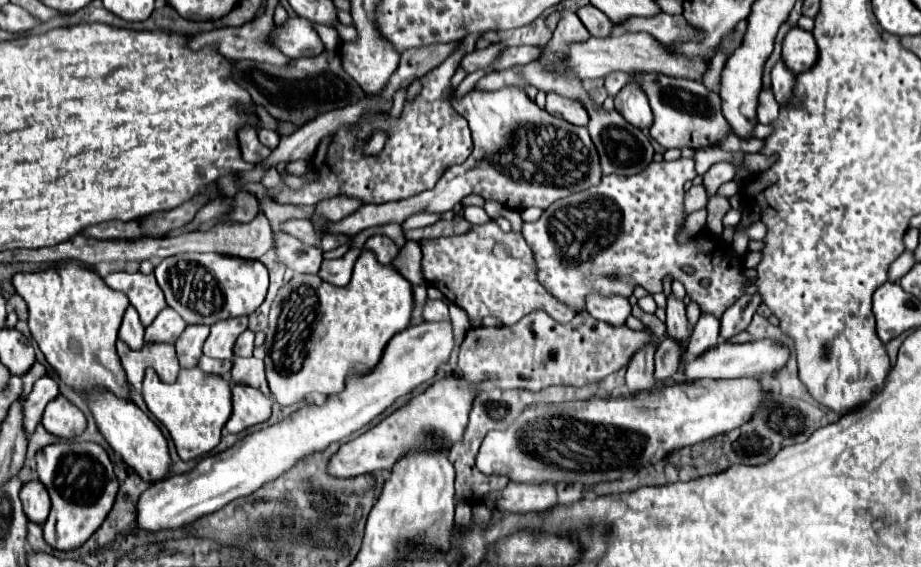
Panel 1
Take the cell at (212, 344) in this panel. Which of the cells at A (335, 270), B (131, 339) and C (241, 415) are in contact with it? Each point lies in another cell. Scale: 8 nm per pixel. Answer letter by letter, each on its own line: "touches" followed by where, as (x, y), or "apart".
A: apart
B: apart
C: apart

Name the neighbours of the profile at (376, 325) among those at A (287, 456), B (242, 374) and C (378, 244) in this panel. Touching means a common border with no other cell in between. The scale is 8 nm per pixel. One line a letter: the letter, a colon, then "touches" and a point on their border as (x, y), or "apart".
A: touches (375, 366)
B: touches (266, 378)
C: touches (376, 257)

